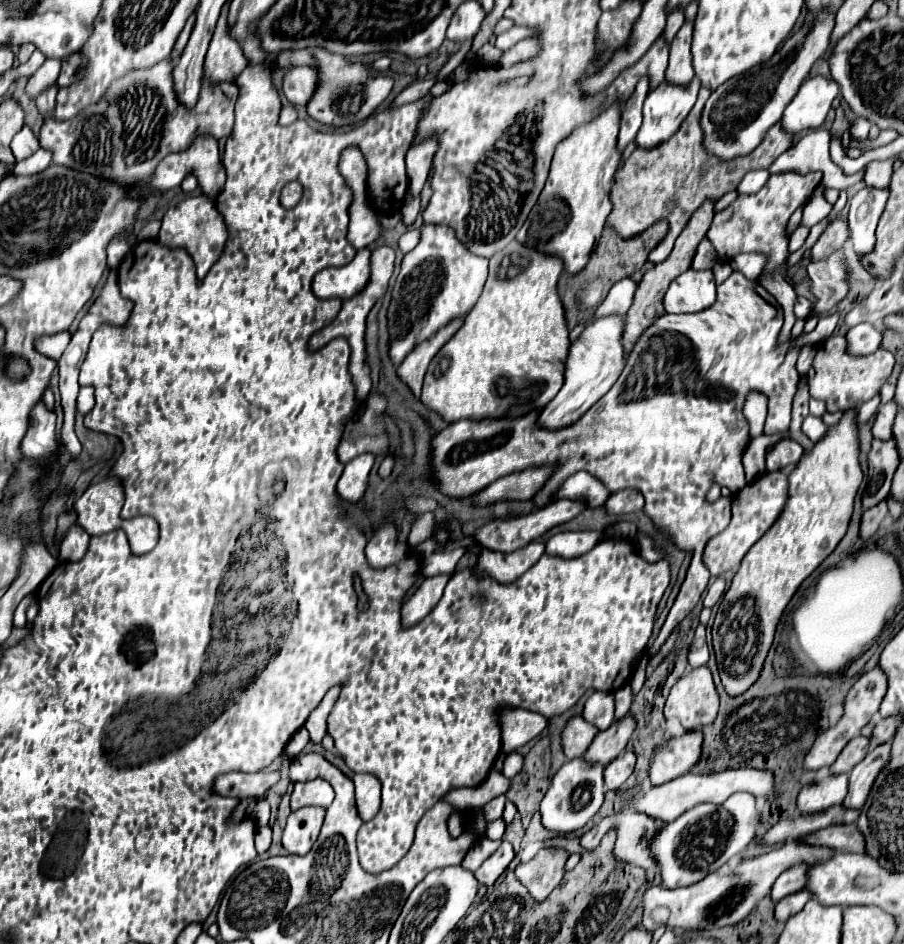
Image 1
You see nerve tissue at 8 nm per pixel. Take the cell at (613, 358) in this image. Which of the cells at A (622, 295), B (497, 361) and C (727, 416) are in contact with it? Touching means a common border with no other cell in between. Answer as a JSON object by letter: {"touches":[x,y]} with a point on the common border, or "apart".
{"A":{"touches":[609,314]},"B":{"touches":[564,378]},"C":{"touches":[588,408]}}

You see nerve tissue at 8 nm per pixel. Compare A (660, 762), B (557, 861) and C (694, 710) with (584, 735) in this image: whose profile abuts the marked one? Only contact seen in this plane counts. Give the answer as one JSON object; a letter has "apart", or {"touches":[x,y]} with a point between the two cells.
{"A":"apart","B":"apart","C":"apart"}

